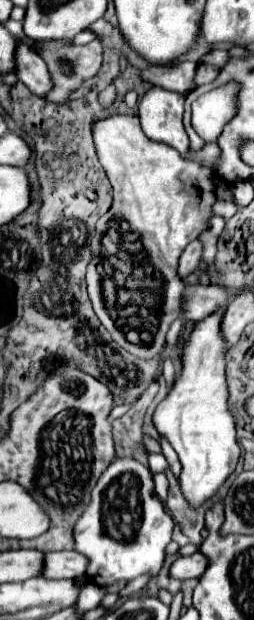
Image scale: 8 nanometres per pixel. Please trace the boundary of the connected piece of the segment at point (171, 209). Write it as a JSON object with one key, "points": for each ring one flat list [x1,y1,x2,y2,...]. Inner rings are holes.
{"points":[[132,113,112,115,98,121,94,125,94,145,114,187,114,199,112,207,98,219,88,237,88,247,92,253,92,261,86,269,88,297,100,323,110,331,112,339,130,353,150,359,162,349,170,323,180,315,184,283,176,273,178,257,184,247,208,227,208,219,212,215,210,207,214,203,214,185,210,181,212,171,184,161,176,149,164,143,150,141,140,129,138,117],[128,333,138,333,138,343,128,341]]}

